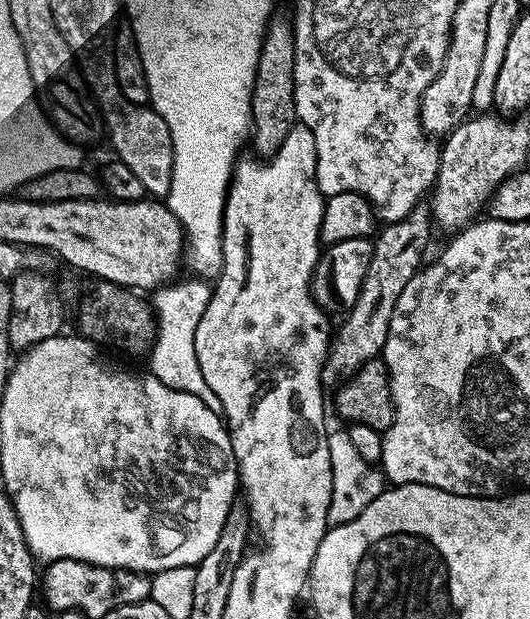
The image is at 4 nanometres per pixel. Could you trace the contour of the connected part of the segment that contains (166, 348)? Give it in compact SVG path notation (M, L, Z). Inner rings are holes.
M188 278L168 283L154 291L151 304L155 315L155 335L149 348L150 373L177 391L198 396L212 411L220 413L219 398L207 385L195 355L195 330L210 302L212 287L203 279Z

